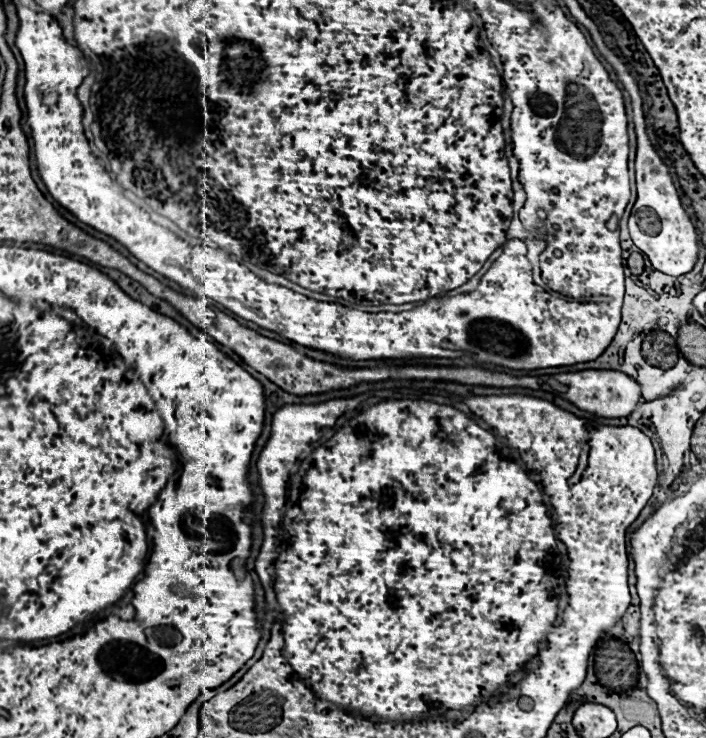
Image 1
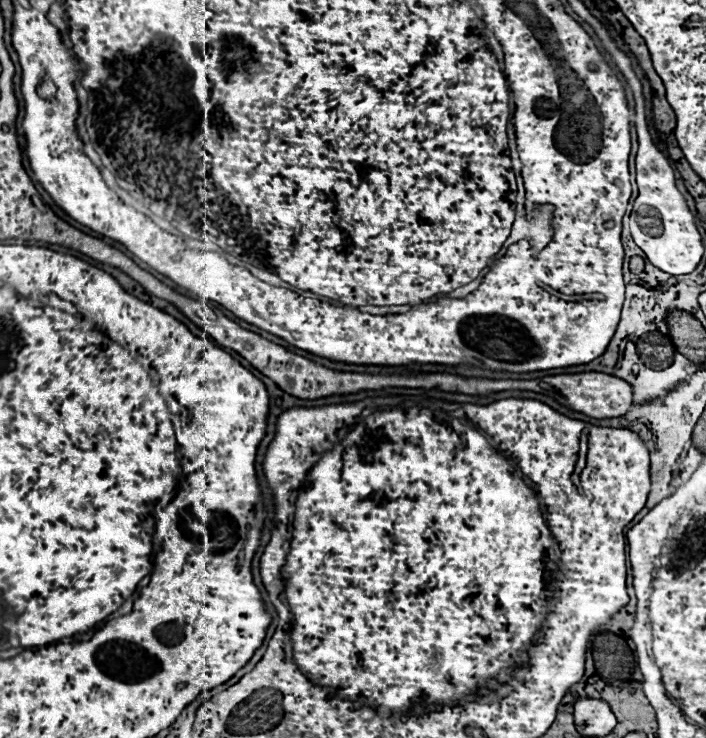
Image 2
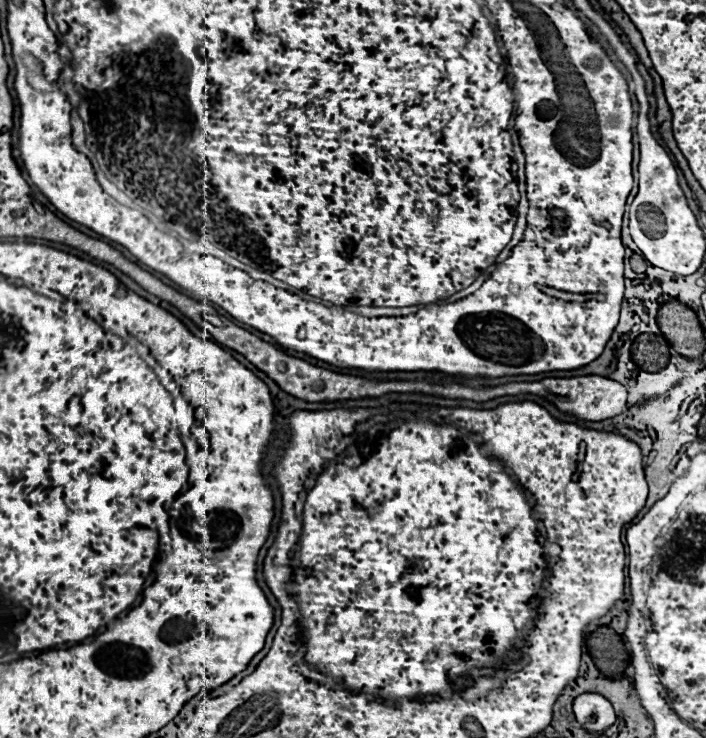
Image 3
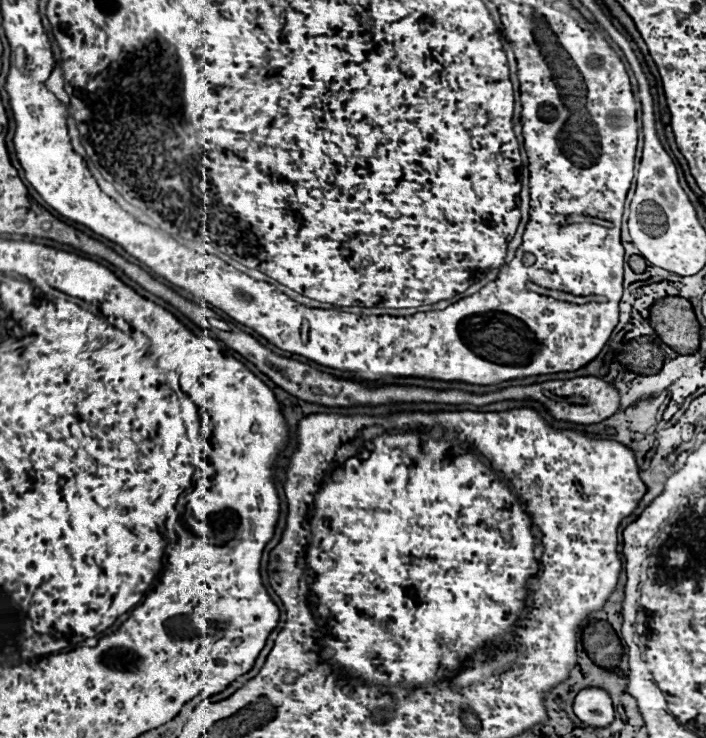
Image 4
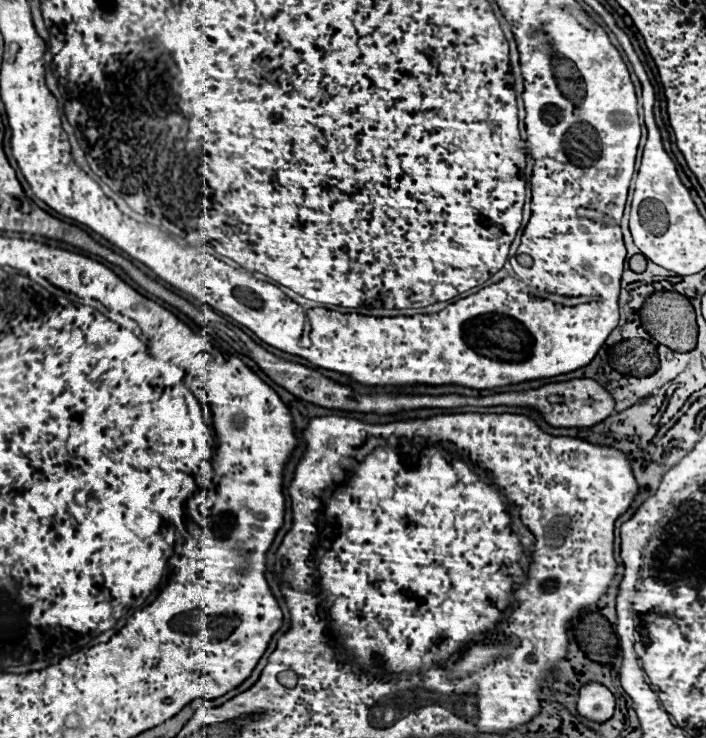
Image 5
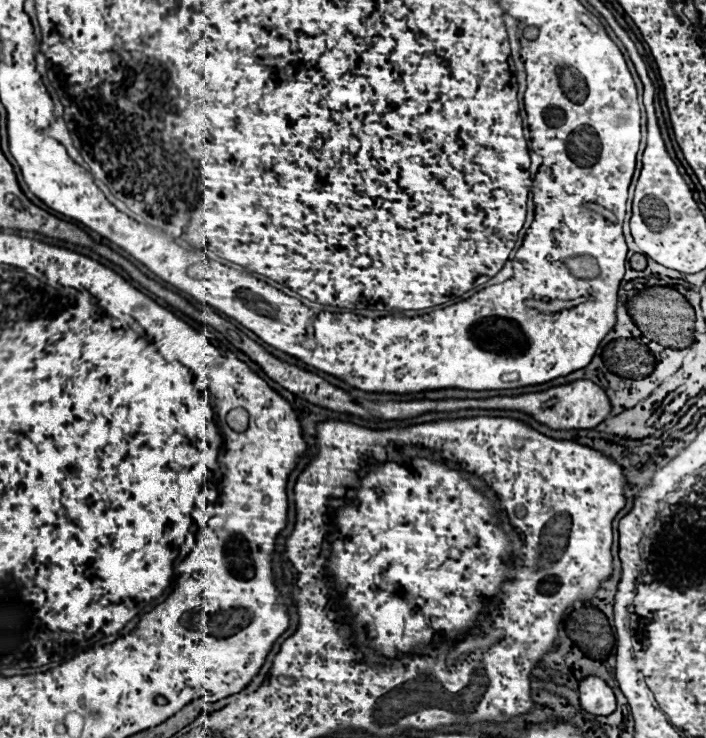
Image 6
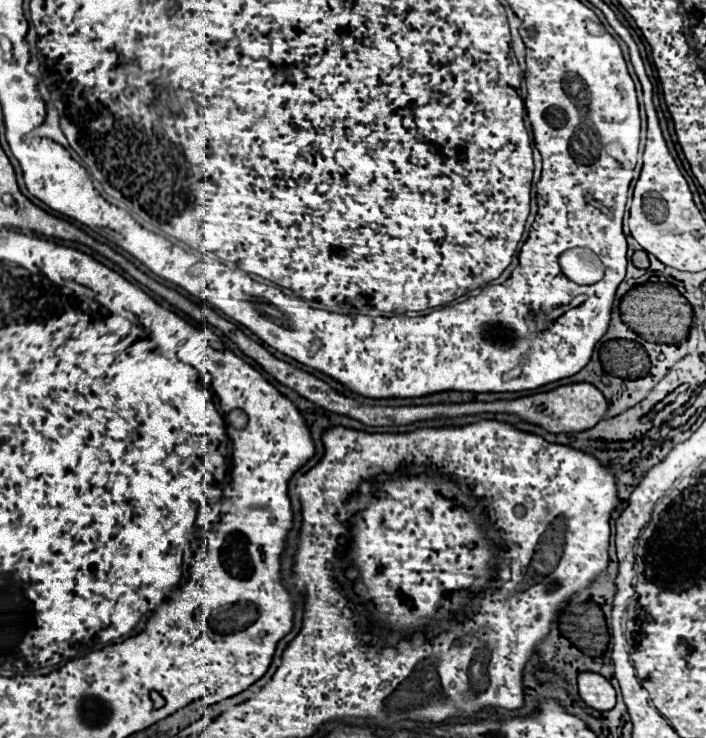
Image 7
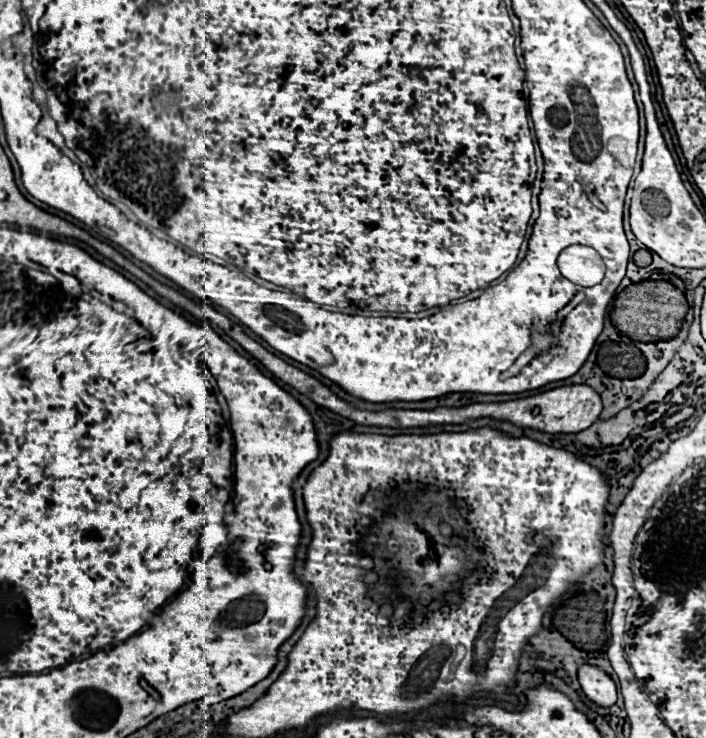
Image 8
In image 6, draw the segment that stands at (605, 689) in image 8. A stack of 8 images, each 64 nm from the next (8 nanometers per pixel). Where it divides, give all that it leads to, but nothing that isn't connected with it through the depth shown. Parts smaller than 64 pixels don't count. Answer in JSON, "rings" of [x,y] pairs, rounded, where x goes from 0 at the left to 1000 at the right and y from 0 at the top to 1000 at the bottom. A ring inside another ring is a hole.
{"rings":[[[830,916],[822,921],[822,954],[841,970],[861,970],[873,962],[873,943],[853,919]]]}

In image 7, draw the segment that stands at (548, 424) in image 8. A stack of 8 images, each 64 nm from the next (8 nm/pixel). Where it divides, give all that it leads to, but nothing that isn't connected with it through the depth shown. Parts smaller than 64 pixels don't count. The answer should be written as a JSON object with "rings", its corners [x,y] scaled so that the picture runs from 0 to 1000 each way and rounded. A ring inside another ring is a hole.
{"rings":[[[822,518],[822,520],[793,523],[779,531],[737,539],[737,553],[742,556],[739,564],[745,572],[768,577],[776,585],[790,588],[790,585],[824,585],[824,583],[844,577],[853,569],[853,564],[858,561],[861,547],[847,526],[841,526],[833,518]]]}

